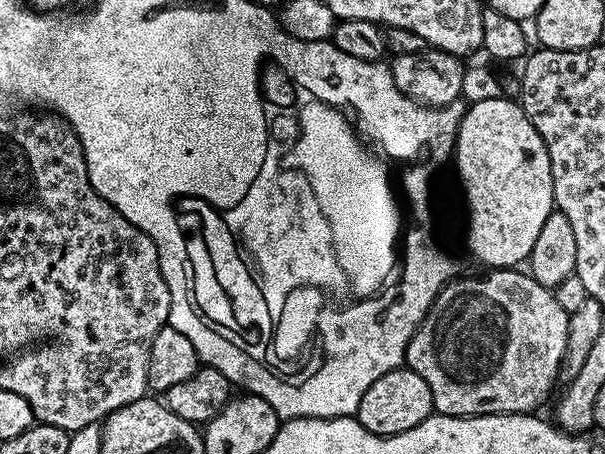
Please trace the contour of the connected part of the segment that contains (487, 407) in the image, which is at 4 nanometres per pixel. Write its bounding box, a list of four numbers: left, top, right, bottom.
[406,268,569,416]

